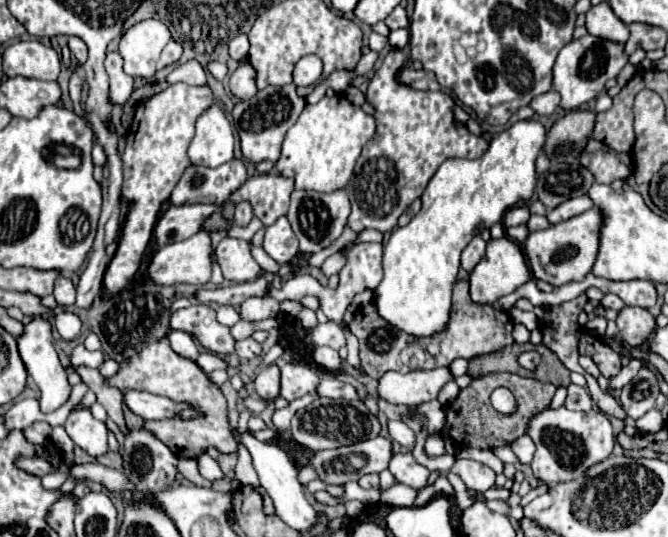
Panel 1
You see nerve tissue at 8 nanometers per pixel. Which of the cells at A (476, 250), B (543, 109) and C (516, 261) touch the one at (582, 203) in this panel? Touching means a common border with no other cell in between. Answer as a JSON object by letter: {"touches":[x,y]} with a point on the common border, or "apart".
{"A":"apart","B":"apart","C":"apart"}

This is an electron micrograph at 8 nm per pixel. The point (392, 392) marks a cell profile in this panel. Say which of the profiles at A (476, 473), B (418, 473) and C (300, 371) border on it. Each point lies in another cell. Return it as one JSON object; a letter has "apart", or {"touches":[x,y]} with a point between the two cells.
{"A":"apart","B":"apart","C":"apart"}

